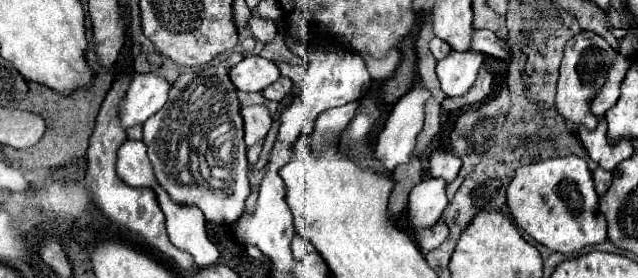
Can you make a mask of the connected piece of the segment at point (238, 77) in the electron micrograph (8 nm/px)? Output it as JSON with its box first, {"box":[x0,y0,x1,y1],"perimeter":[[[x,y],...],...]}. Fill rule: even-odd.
{"box":[229,54,279,92],"perimeter":[[[249,54],[229,70],[229,78],[237,90],[261,92],[279,78],[279,68],[267,58]]]}

